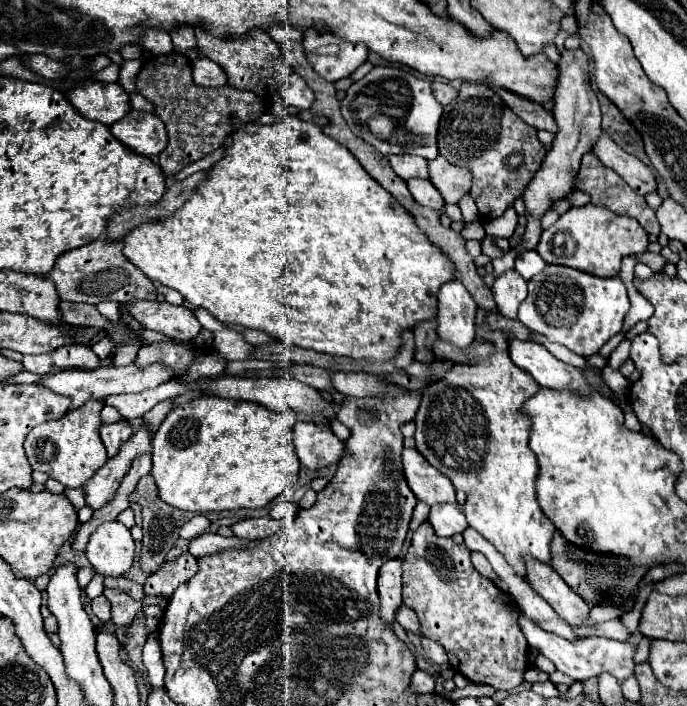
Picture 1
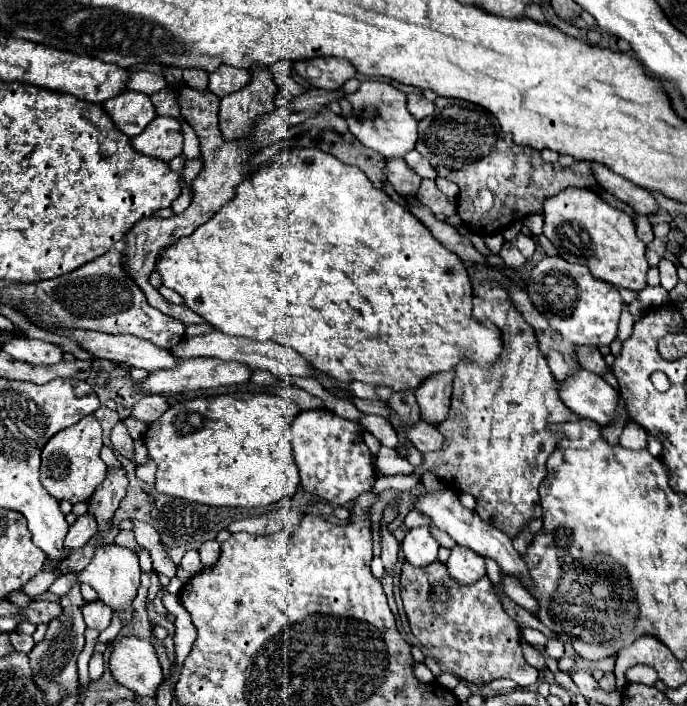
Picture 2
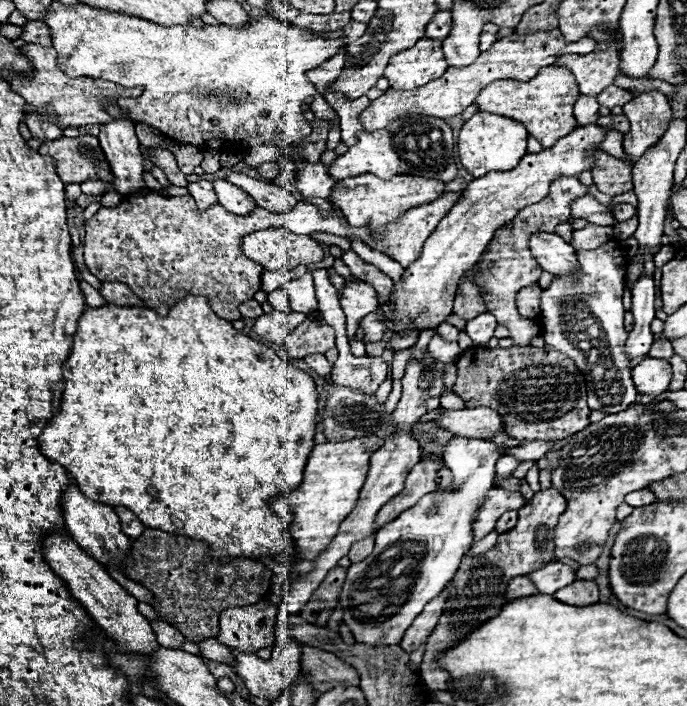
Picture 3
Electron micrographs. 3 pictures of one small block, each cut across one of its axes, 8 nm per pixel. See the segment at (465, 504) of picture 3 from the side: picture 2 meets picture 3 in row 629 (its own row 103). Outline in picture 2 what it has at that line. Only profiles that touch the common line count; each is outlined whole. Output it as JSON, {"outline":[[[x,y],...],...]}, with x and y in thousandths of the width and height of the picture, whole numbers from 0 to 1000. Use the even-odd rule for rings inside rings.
{"outline":[[[530,113],[521,130],[504,136],[504,142],[512,150],[512,161],[504,164],[507,181],[533,210],[547,212],[559,224],[579,224],[603,210],[608,198],[608,170],[600,167],[588,130],[556,113]]]}

